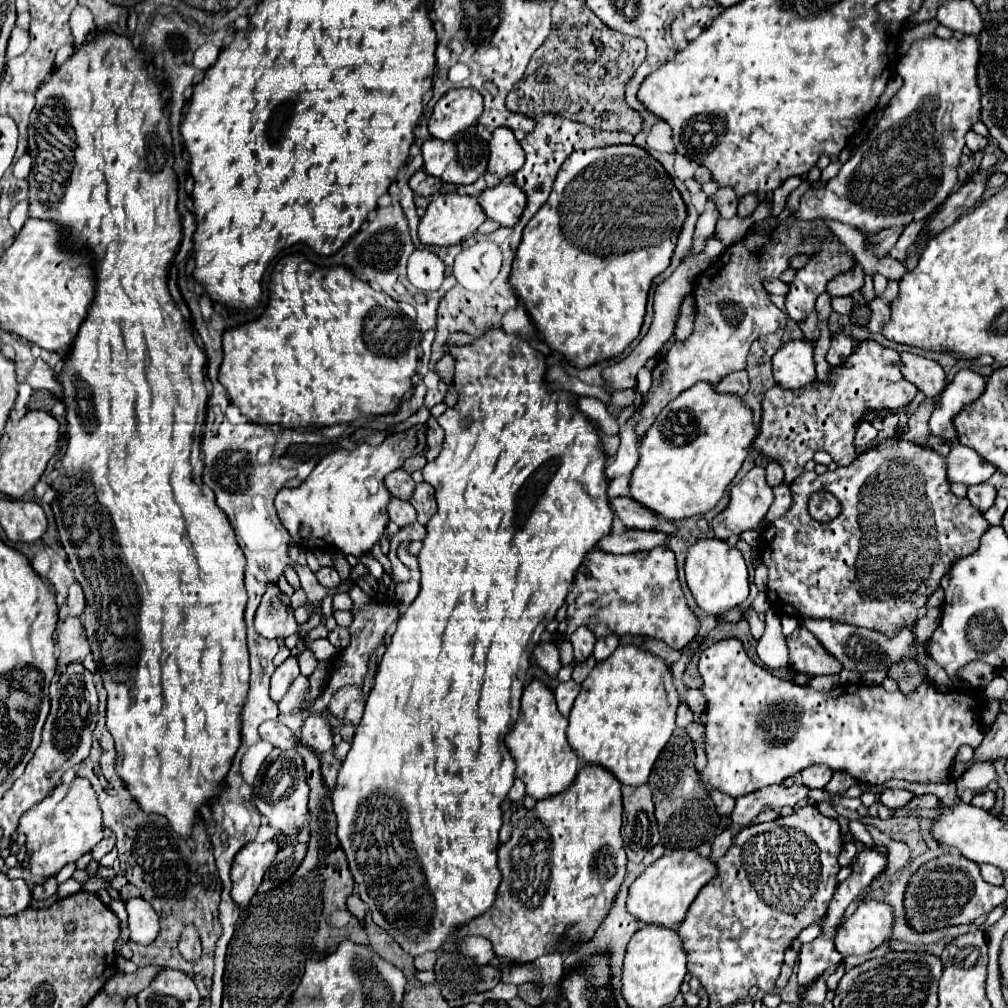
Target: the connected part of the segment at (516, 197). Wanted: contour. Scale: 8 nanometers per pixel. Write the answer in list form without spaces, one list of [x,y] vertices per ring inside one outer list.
[[[501,182],[499,186],[485,190],[479,196],[479,204],[487,218],[499,222],[501,226],[515,226],[525,210],[525,194],[513,182]]]

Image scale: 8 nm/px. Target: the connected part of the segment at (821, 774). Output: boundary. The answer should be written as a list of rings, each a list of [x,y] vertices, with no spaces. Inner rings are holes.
[[[809,766],[807,770],[801,772],[801,780],[809,790],[823,788],[831,780],[831,776],[833,772],[827,766]]]

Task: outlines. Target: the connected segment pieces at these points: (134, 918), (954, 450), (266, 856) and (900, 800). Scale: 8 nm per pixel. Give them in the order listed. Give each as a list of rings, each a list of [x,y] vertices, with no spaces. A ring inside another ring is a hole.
[[[143,898],[127,900],[127,914],[129,914],[129,932],[131,940],[137,944],[149,944],[157,938],[159,932],[159,916],[151,908],[149,902]]]
[[[963,444],[951,446],[951,452],[945,458],[945,466],[947,466],[947,480],[965,486],[987,482],[989,476],[995,472],[993,464],[989,464],[973,448],[967,448]]]
[[[275,840],[249,842],[239,850],[233,862],[233,870],[231,870],[231,880],[233,880],[231,896],[239,906],[249,904],[265,872],[275,860],[277,852],[279,852],[279,844]]]
[[[885,788],[881,792],[881,802],[883,806],[887,808],[903,808],[911,802],[913,794],[909,790],[891,790],[891,788]]]

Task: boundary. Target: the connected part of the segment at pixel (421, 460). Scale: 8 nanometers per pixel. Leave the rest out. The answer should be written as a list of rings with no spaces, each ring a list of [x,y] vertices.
[[[417,454],[417,456],[413,456],[413,458],[407,458],[407,460],[405,460],[403,470],[411,474],[411,472],[415,472],[415,470],[421,470],[425,464],[427,464],[427,458],[425,458],[423,454]]]

